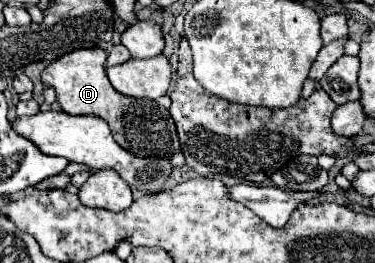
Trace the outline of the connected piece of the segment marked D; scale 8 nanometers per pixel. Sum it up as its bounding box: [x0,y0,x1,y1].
[41,47,179,157]

